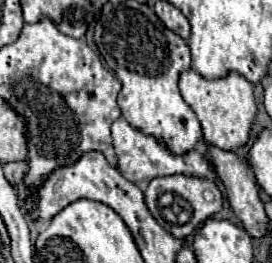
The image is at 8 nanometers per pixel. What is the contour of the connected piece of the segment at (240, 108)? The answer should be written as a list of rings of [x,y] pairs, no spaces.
[[[188,69],[180,73],[180,93],[184,101],[194,109],[206,143],[232,151],[248,141],[250,127],[256,117],[256,101],[252,95],[252,83],[240,77],[240,73],[226,73],[224,77],[212,81],[200,77],[200,73],[194,69]]]

